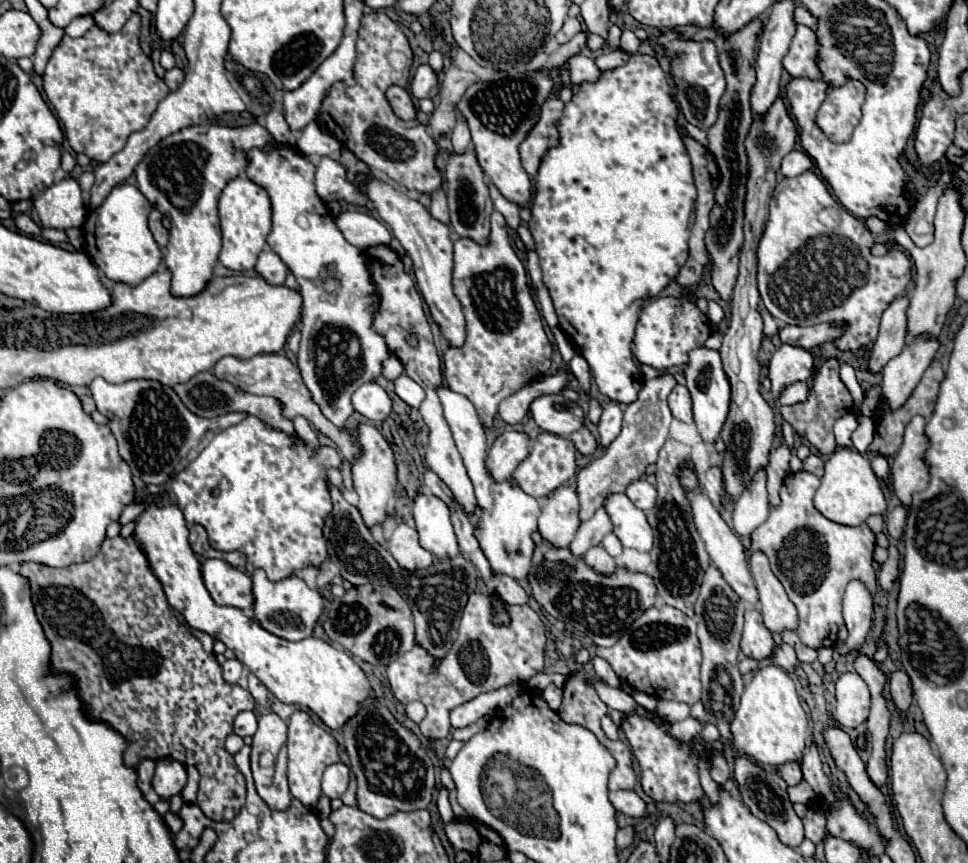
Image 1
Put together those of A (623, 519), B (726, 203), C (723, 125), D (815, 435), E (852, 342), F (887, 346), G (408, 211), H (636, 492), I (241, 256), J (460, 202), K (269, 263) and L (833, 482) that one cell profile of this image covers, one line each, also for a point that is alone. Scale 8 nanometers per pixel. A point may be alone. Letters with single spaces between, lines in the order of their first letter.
A
B C
D
E
F
G
H
I
J
K
L

